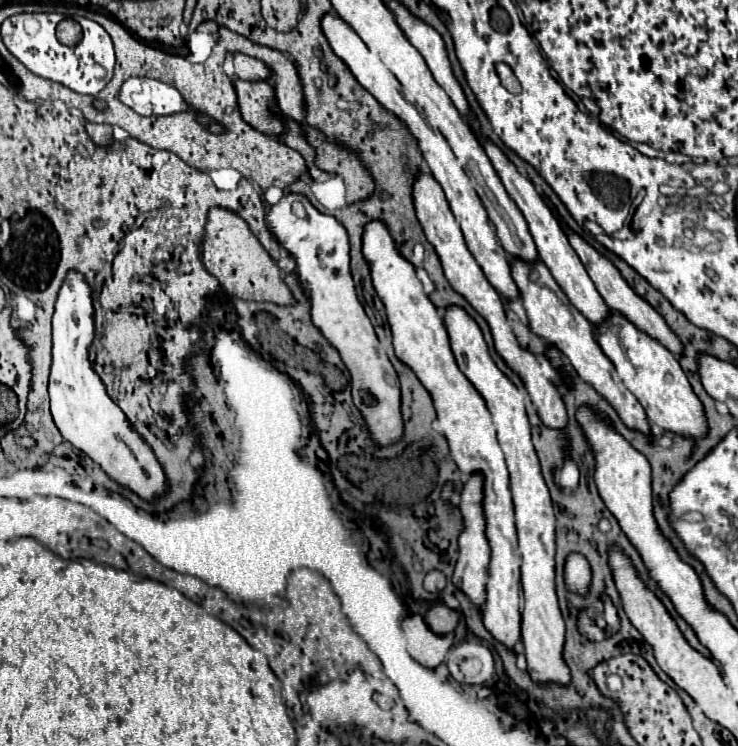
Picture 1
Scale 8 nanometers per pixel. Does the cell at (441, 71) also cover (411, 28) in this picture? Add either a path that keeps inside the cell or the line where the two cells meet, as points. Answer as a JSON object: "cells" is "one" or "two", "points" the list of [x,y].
{"cells":"one","points":[[427,52]]}

